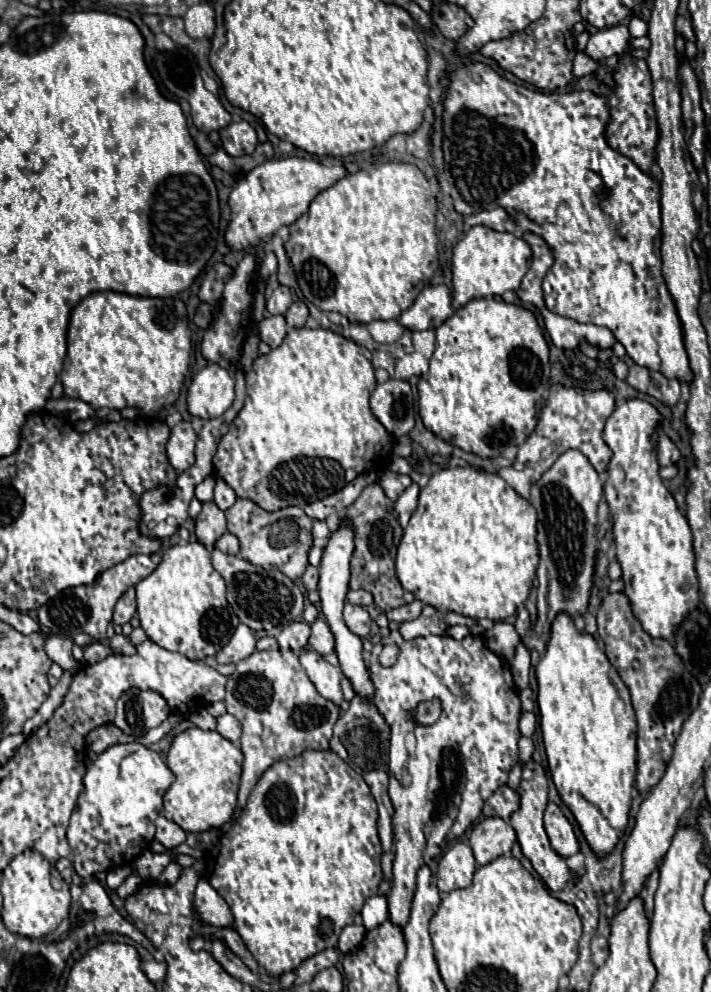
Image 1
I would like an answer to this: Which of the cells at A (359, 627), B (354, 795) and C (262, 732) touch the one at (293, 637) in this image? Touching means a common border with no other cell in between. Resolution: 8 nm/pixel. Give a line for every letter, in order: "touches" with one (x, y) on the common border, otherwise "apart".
A: apart
B: apart
C: touches (288, 649)

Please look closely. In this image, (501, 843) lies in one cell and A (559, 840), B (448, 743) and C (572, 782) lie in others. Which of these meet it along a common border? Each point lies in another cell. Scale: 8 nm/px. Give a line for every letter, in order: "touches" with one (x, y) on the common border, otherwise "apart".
A: apart
B: touches (474, 823)
C: apart

